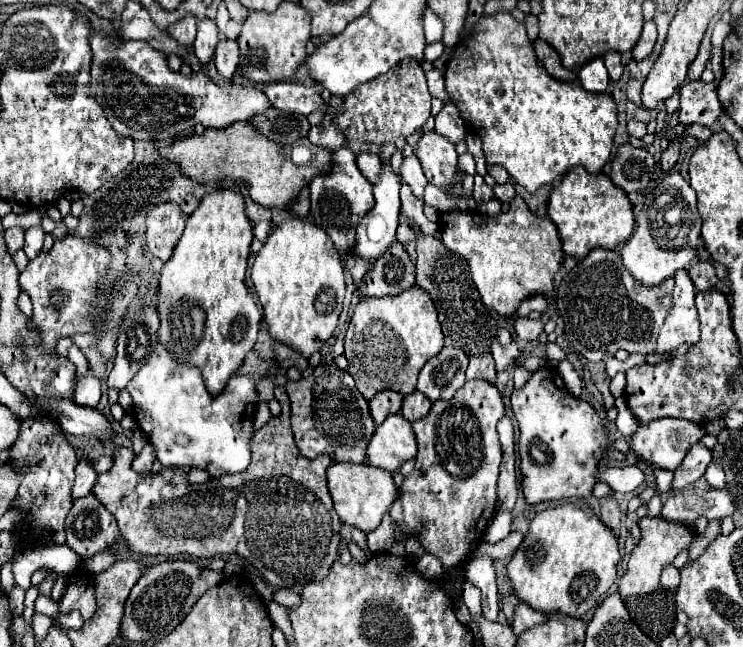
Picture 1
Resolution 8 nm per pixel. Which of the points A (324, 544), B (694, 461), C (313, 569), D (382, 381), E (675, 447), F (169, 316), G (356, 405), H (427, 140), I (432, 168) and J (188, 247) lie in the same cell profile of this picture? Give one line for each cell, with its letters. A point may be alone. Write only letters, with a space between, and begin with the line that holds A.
A C
B
D
E
F J
G
H I

